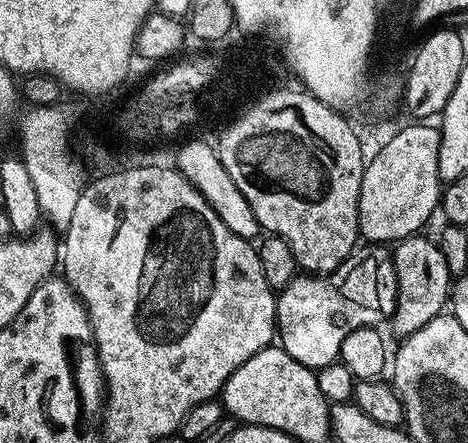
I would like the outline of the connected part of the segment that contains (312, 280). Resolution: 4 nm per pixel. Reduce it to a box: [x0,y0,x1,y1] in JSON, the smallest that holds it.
[275,273,383,369]

